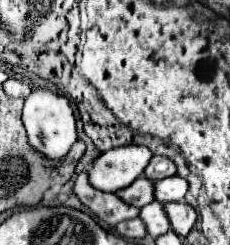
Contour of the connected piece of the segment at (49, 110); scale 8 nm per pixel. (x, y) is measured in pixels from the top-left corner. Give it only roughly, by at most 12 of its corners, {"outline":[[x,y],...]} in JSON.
{"outline":[[46,87],[24,101],[30,145],[48,159],[74,145],[70,101]]}

